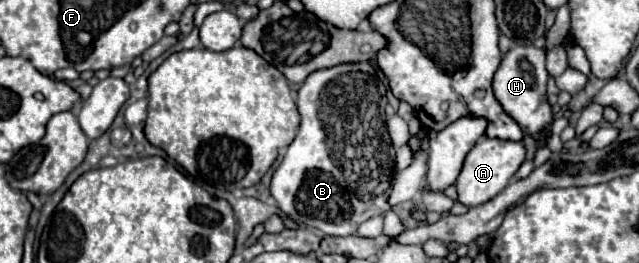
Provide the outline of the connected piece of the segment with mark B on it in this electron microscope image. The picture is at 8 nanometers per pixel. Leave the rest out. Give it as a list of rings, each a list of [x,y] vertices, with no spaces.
[[[369,62],[339,64],[327,70],[317,70],[311,78],[307,78],[307,82],[303,82],[297,96],[301,126],[271,180],[271,196],[289,220],[299,226],[319,228],[323,234],[351,236],[357,232],[361,222],[389,210],[387,198],[395,160],[385,126],[385,106],[385,84],[379,80],[375,66]]]

